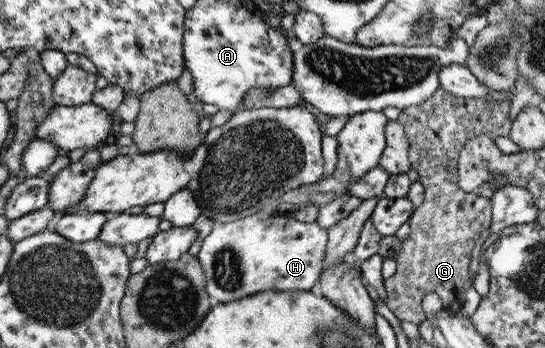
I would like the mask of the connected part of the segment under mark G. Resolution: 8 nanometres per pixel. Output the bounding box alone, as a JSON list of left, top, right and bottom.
[384,89,511,325]

